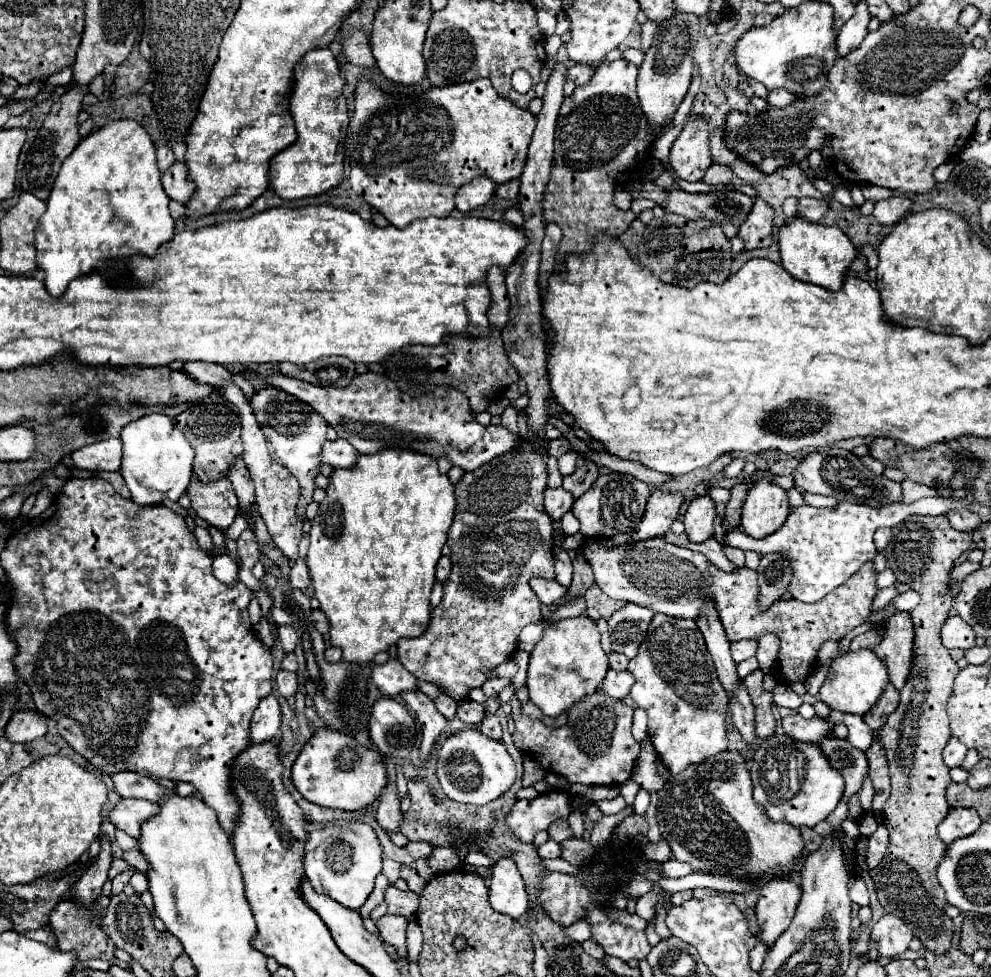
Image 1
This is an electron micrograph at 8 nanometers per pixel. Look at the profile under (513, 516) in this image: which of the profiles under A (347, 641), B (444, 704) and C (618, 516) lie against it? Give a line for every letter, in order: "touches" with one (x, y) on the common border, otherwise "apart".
A: touches (453, 513)
B: touches (452, 696)
C: apart

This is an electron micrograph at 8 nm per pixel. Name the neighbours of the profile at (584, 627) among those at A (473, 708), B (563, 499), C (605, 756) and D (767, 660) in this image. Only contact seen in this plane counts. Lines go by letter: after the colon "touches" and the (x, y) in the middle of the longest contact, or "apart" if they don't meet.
A: apart
B: apart
C: touches (583, 697)
D: apart

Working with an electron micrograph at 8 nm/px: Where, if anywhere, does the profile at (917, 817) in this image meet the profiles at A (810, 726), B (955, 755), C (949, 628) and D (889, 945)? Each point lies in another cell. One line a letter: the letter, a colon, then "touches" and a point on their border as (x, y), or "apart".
A: apart
B: touches (942, 754)
C: touches (940, 636)
D: touches (903, 920)

